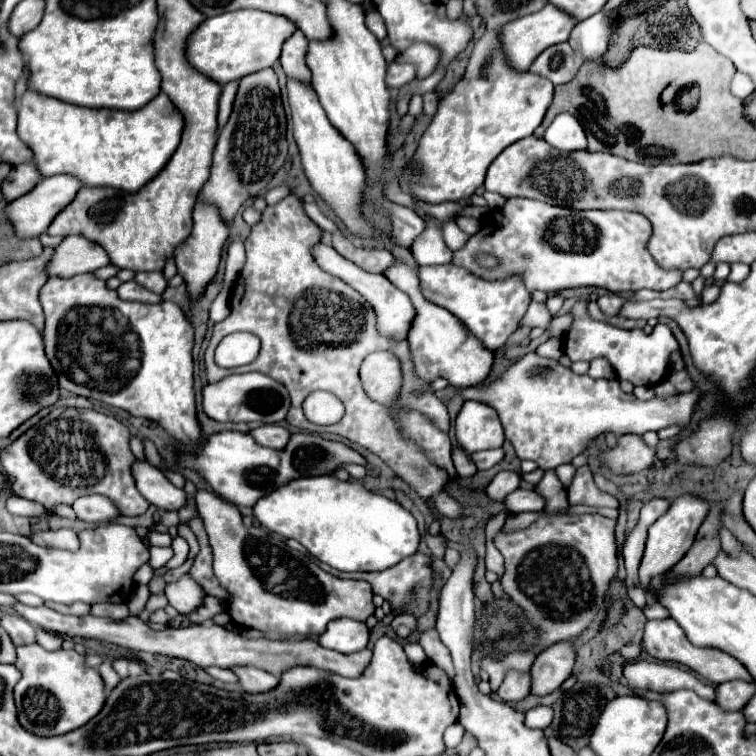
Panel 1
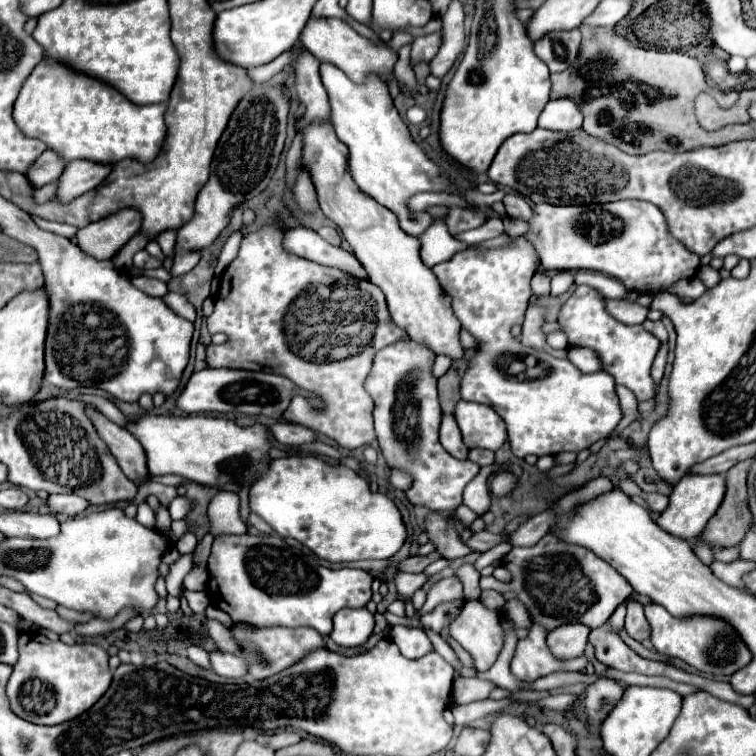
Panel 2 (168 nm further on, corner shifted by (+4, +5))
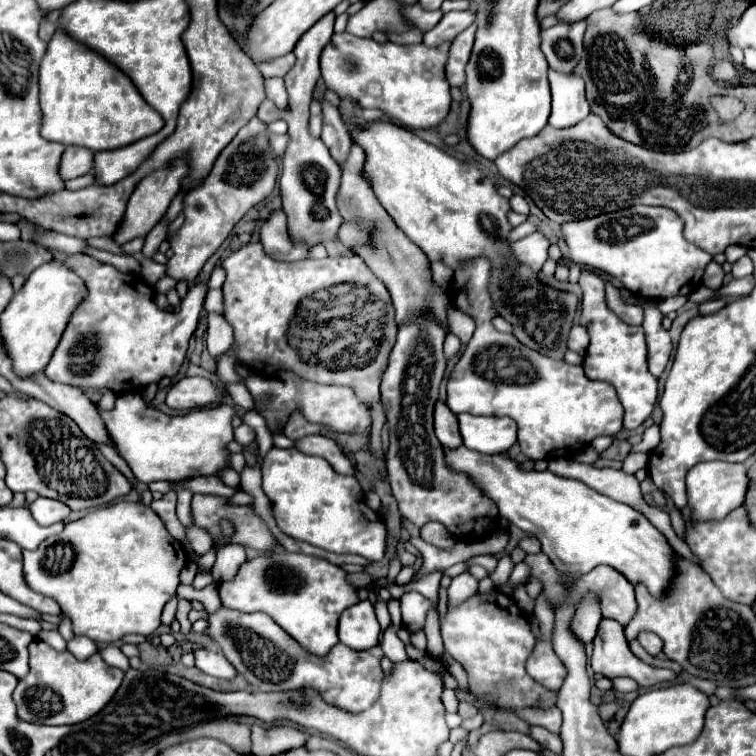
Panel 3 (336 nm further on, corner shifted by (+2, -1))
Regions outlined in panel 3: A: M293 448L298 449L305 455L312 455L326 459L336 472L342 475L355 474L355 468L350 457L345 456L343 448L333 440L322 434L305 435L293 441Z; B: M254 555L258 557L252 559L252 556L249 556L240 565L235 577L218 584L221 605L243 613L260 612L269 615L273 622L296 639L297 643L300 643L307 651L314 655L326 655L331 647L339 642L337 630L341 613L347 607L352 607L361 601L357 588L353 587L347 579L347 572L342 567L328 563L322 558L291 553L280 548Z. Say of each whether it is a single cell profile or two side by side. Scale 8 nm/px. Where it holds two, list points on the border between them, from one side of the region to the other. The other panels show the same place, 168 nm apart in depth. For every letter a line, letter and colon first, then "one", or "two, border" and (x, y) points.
A: one
B: one

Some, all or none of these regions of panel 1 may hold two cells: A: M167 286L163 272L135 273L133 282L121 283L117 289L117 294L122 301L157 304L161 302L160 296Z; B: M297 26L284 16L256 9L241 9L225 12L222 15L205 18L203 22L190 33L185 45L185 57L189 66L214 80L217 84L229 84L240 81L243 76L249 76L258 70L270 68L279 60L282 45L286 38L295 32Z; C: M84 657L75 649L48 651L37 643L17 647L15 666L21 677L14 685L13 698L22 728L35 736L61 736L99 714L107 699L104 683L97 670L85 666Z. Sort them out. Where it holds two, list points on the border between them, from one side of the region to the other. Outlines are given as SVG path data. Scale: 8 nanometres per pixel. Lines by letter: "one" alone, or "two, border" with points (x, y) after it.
A: two, border (133, 282), (139, 283), (159, 296)
B: one
C: one

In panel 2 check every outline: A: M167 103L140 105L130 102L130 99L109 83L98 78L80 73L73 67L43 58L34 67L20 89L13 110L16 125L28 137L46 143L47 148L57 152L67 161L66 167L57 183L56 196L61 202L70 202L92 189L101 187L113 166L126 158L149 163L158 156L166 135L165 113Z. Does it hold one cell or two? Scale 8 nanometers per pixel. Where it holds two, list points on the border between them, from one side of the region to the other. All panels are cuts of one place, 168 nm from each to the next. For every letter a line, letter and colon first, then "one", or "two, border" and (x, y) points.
A: two, border (67, 162), (72, 159), (88, 159), (96, 163), (111, 163), (113, 165)

